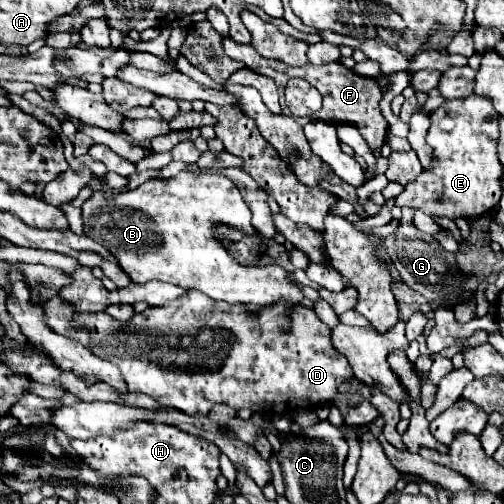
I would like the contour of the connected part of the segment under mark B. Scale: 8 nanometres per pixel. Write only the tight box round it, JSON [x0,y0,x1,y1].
[83,171,303,317]

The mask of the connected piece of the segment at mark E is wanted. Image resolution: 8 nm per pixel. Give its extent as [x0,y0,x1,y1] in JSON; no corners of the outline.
[395,95,503,219]

